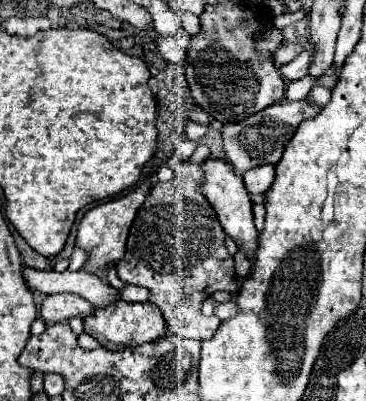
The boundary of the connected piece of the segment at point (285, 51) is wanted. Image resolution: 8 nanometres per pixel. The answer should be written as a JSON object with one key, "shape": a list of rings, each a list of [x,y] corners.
{"shape":[[[300,42],[281,44],[274,53],[274,60],[278,65],[284,65],[292,61],[301,51]]]}

